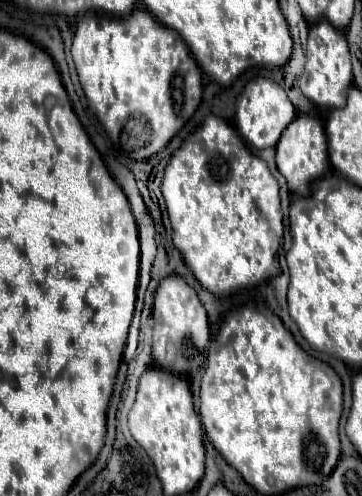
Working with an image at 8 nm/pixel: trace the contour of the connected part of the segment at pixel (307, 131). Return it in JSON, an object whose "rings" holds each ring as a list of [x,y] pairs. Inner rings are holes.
{"rings":[[[298,115],[282,133],[278,145],[276,145],[276,167],[284,175],[290,193],[296,195],[308,195],[310,185],[324,177],[324,173],[330,169],[328,165],[328,143],[324,135],[324,127],[316,117],[310,115]]]}

